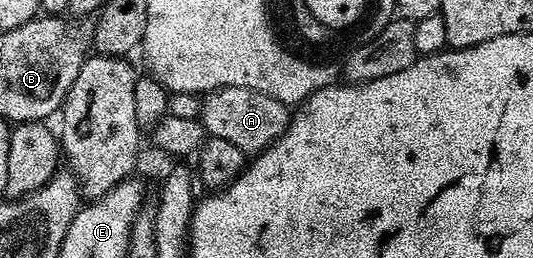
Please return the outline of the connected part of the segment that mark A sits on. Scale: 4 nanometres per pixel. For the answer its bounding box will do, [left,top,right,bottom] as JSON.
[197,87,292,157]

